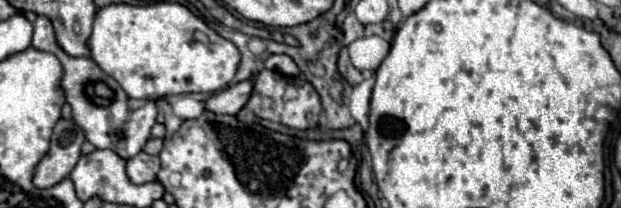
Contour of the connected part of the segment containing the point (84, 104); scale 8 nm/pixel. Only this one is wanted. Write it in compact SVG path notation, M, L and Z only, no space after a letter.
M39 16L37 22L33 24L33 28L35 28L35 34L33 34L31 46L35 50L47 50L47 52L55 54L59 58L61 66L63 66L63 76L61 76L59 86L61 86L61 90L65 94L67 104L71 106L73 122L85 132L85 138L95 148L113 150L123 160L129 160L135 154L139 154L145 148L145 144L149 140L149 132L151 132L151 128L155 124L157 104L153 100L147 100L145 106L141 106L137 110L131 110L127 94L91 58L73 58L73 56L67 56L57 46L51 22L47 18Z

